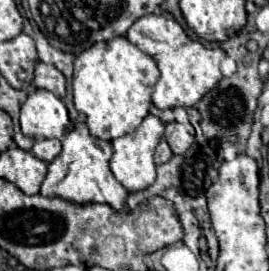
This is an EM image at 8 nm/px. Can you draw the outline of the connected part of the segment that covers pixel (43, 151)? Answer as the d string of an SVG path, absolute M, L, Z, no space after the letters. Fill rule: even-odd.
M40 139L40 141L36 141L34 147L32 147L32 153L34 153L38 159L46 161L46 163L50 163L52 159L56 159L56 157L60 155L60 151L62 151L62 145L60 145L58 139Z

